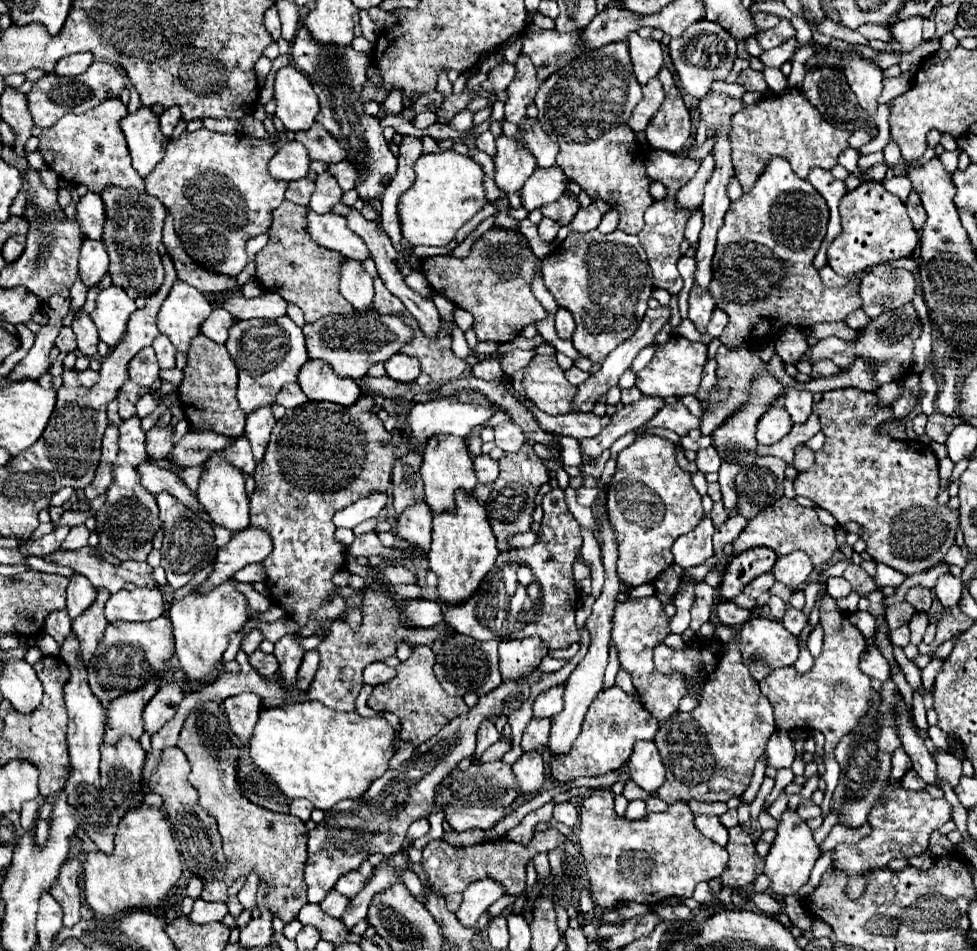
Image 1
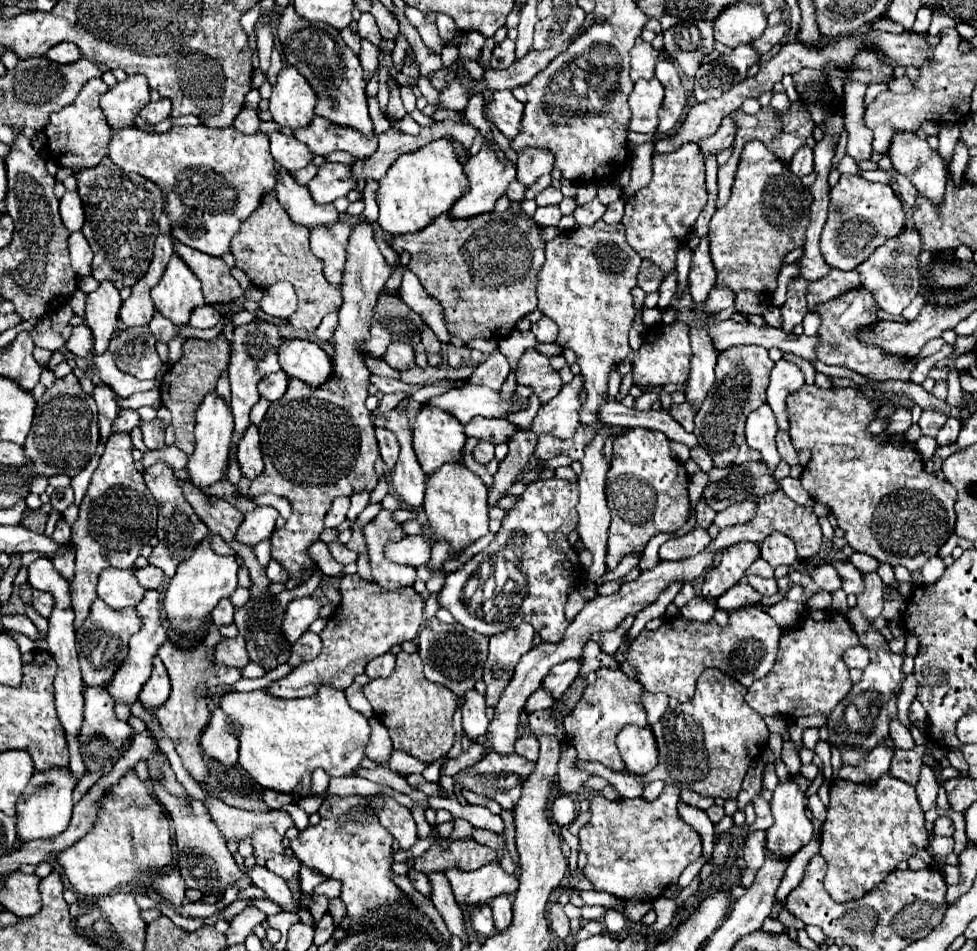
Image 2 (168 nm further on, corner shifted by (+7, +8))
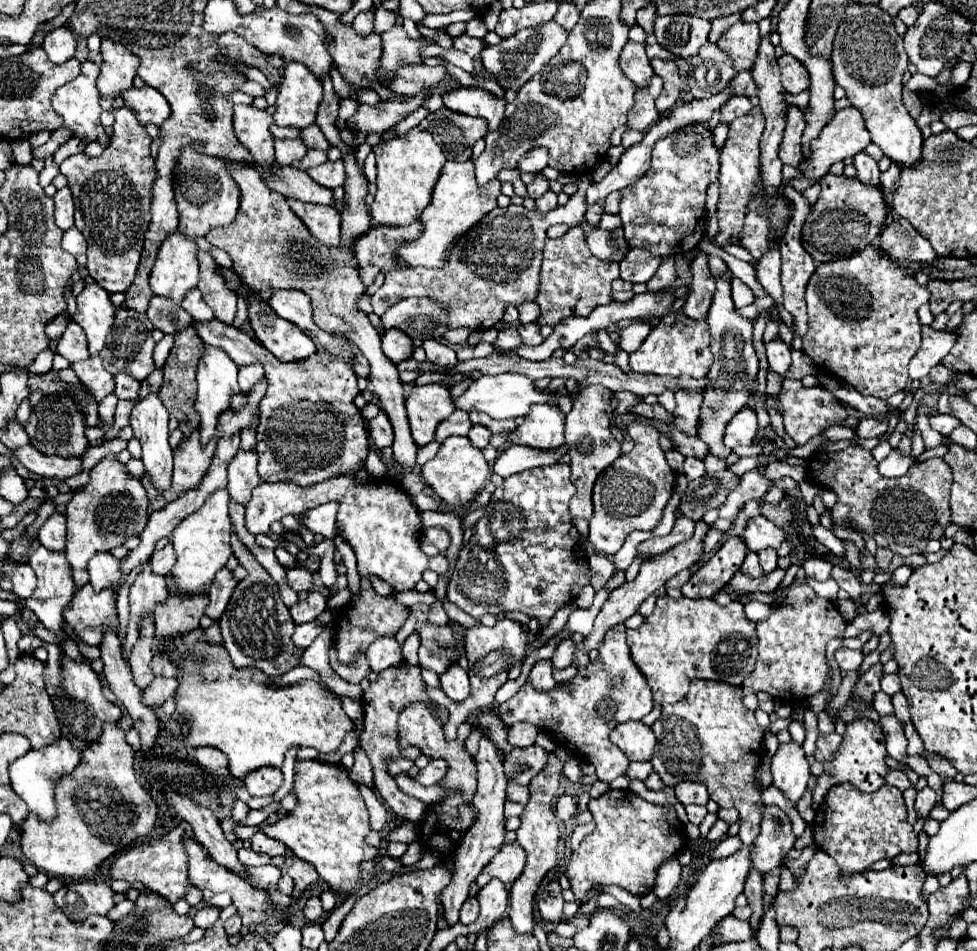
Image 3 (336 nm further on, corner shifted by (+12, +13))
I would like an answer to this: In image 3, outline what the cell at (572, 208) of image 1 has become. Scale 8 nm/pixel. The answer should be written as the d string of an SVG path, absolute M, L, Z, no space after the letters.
M538 173L526 187L528 187L528 195L530 195L532 199L538 199L538 197L542 197L542 195L548 191L550 185L548 185L548 179L546 179L542 173Z

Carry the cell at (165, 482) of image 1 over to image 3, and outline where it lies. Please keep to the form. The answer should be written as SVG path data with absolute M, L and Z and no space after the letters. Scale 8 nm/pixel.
M232 533L232 549L240 565L248 571L248 577L236 585L236 591L226 607L226 613L220 617L218 625L222 631L224 647L228 649L232 663L236 667L256 667L266 675L276 677L294 669L304 651L292 643L292 633L296 623L292 623L290 611L280 599L278 587L268 571L252 557L252 553L242 545L236 533Z

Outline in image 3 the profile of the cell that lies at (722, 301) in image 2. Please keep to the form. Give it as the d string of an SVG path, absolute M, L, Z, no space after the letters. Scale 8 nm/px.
M706 253L706 257L708 257L708 269L710 269L710 273L714 273L714 275L730 275L732 277L732 273L730 273L730 269L726 267L726 263L720 259L720 257L716 257L716 255L708 255Z

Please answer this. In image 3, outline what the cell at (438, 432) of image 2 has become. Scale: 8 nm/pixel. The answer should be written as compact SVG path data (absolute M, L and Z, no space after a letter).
M414 385L410 389L410 395L406 397L406 411L416 445L424 447L426 443L430 443L440 421L444 421L454 409L456 407L450 399L448 385Z

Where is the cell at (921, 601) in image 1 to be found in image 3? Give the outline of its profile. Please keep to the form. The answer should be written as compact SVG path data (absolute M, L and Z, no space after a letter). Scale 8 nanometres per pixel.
M878 547L876 549L876 553L874 553L874 559L876 559L876 565L880 567L880 569L888 569L888 565L890 565L890 559L892 559L894 555L892 555L892 551L890 549L886 549L886 547Z

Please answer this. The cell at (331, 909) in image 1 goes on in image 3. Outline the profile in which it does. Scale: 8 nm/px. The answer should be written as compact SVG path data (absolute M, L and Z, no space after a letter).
M312 895L308 901L306 901L306 907L304 907L304 917L310 921L310 923L316 923L320 921L320 917L324 915L324 909L322 909L322 903L320 903L320 897Z

